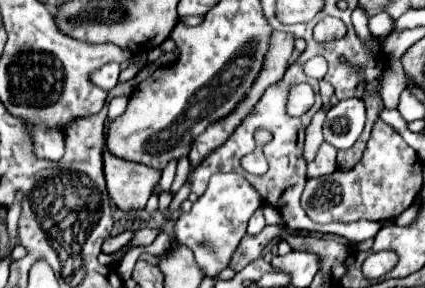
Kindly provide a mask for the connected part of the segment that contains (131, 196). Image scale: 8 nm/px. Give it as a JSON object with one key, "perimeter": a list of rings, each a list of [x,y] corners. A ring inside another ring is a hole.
{"perimeter":[[[107,150],[103,152],[103,170],[111,200],[123,210],[143,208],[161,178],[159,170],[119,160]]]}

